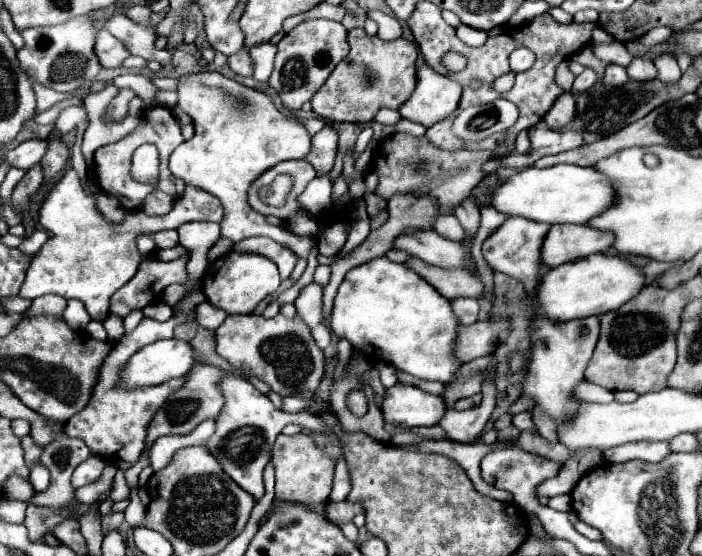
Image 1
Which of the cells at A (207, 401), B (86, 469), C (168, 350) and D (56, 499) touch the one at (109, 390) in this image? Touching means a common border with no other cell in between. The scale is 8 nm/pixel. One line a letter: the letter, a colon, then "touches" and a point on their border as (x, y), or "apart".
A: touches (152, 418)
B: touches (99, 456)
C: touches (147, 385)
D: touches (81, 440)

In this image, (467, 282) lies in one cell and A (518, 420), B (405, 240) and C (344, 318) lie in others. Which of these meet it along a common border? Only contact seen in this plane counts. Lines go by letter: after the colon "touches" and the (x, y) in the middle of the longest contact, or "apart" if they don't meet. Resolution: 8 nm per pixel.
A: apart
B: touches (437, 265)
C: touches (426, 281)

